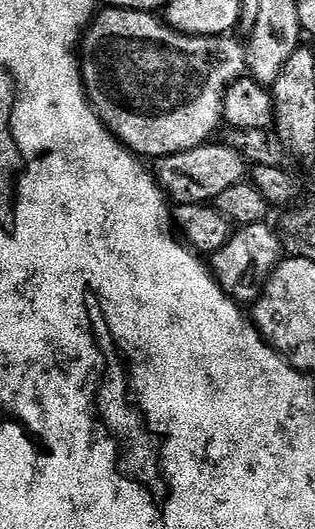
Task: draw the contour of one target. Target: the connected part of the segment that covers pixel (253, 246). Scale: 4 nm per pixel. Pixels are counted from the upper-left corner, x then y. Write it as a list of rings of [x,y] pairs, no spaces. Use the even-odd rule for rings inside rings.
[[[260,222],[234,229],[232,237],[219,252],[211,256],[213,277],[221,285],[221,291],[238,304],[252,304],[261,294],[261,289],[281,262],[283,247],[280,233],[269,224]],[[246,302],[246,303],[245,303]]]

